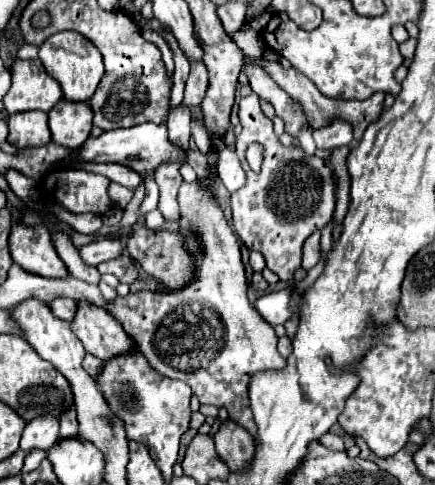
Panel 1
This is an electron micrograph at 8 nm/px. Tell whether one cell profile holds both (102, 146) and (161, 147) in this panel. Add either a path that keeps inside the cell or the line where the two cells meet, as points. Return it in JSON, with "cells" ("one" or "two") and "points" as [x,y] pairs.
{"cells":"one","points":[[132,147]]}

